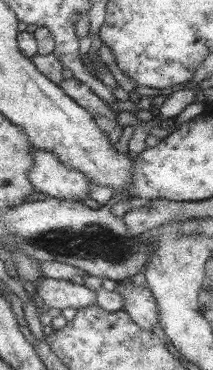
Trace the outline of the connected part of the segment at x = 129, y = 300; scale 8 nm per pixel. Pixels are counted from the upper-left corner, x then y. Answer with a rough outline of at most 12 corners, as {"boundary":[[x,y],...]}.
{"boundary":[[116,285],[122,309],[142,329],[160,321],[147,287]]}

